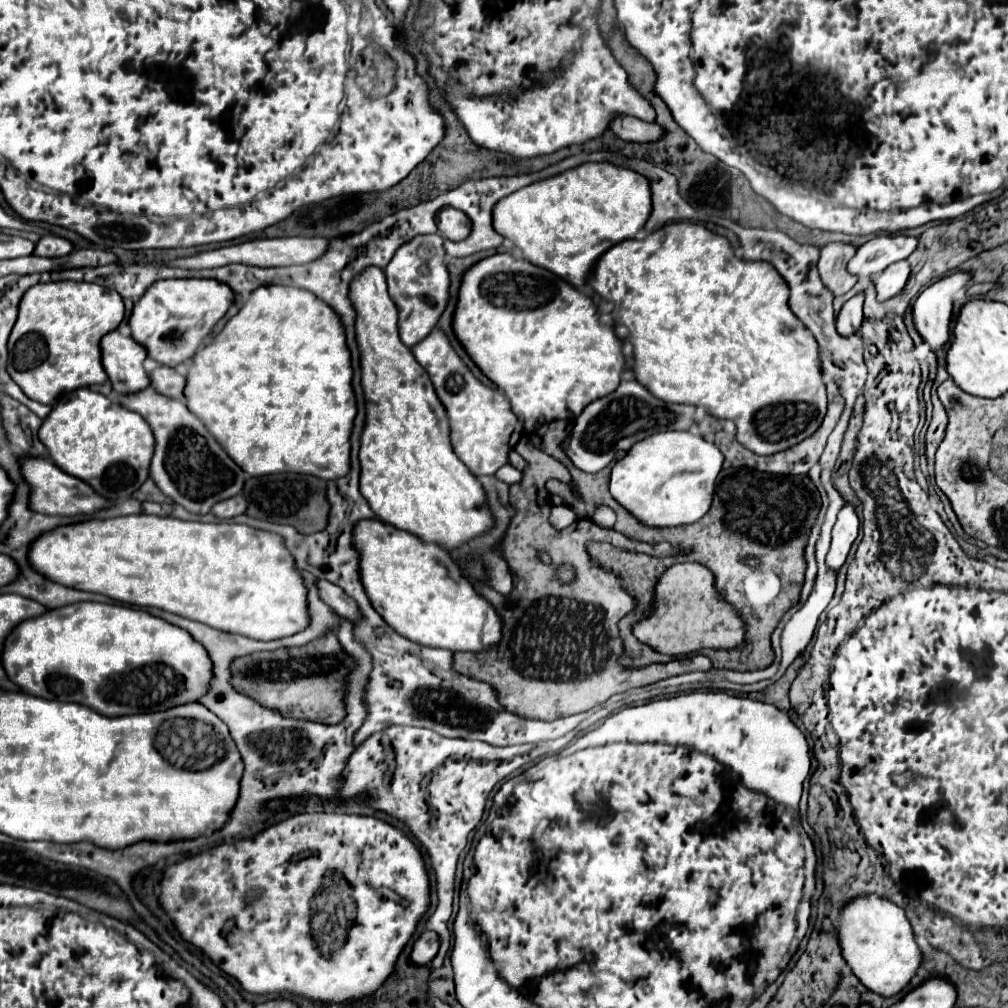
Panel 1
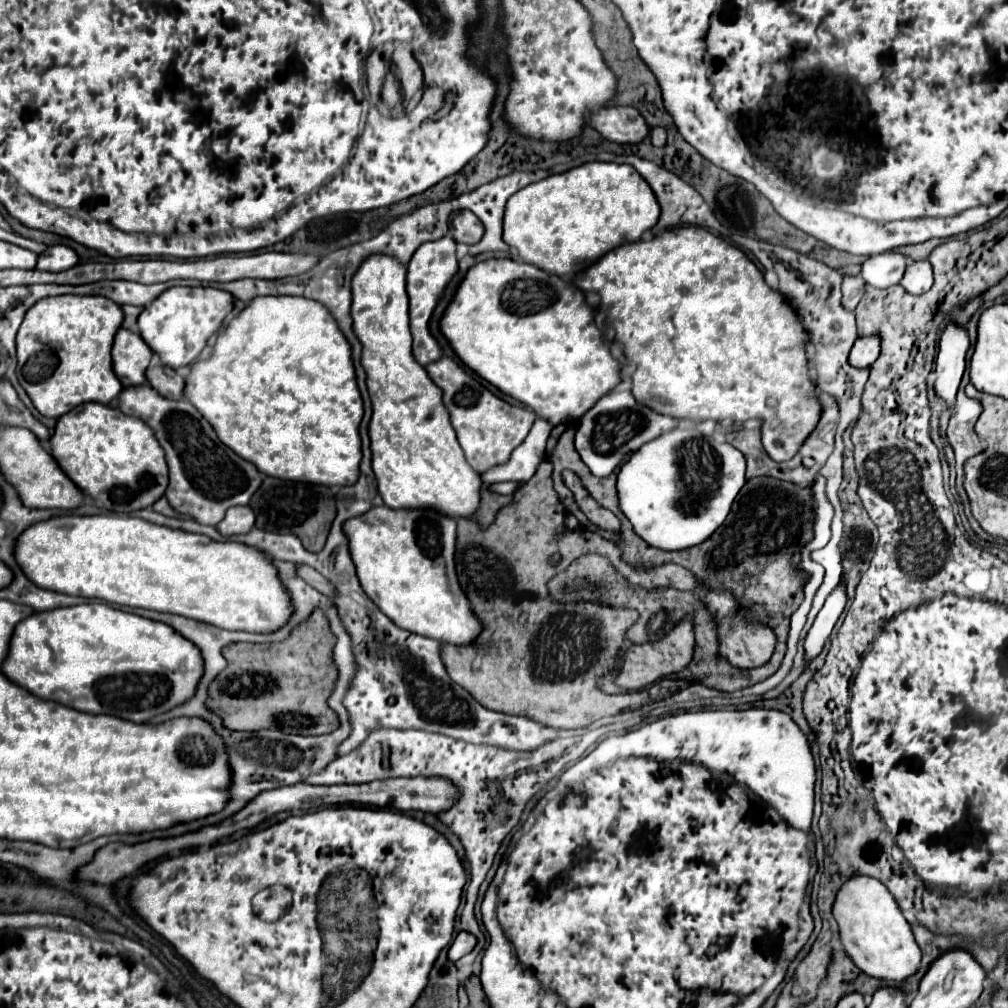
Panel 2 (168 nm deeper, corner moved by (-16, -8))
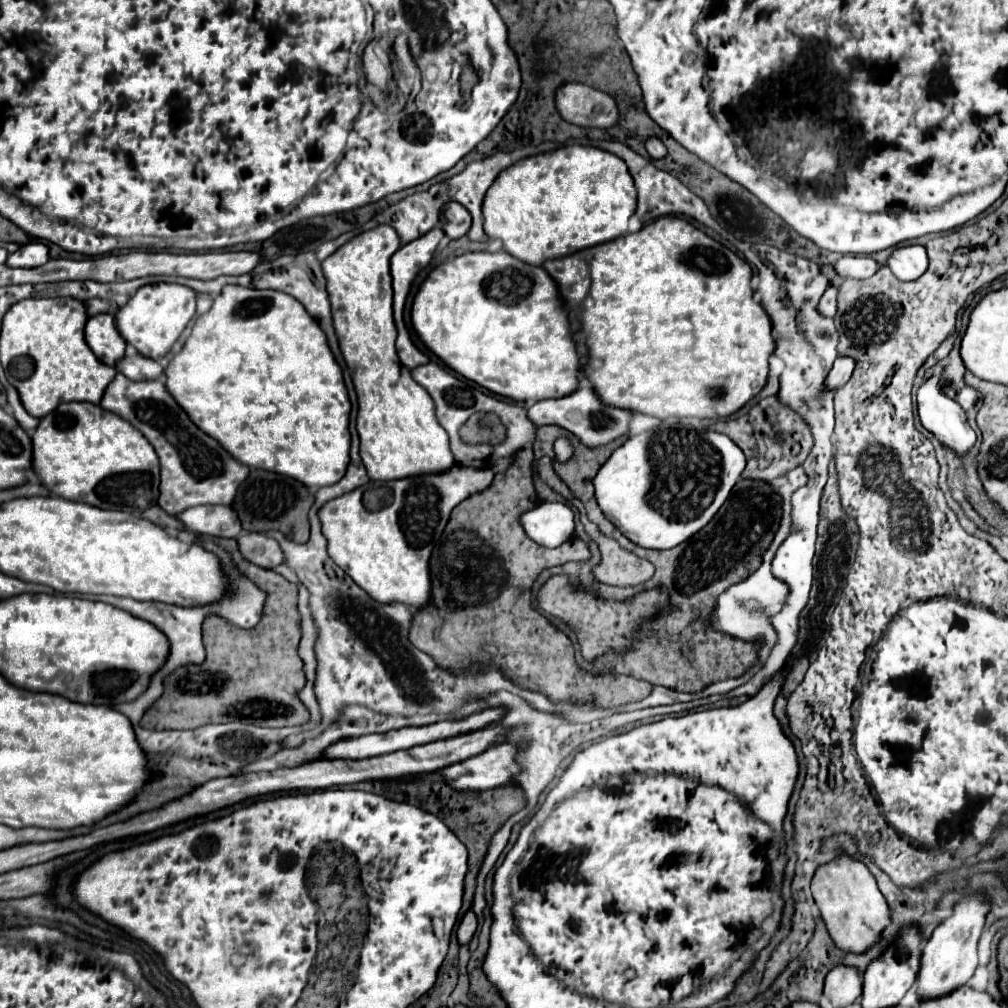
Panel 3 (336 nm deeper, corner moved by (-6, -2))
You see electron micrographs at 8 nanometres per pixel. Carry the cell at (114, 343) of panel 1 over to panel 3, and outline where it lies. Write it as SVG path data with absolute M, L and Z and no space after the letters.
M96 314L90 316L86 320L84 326L84 334L86 334L86 342L90 346L90 350L98 356L98 360L102 360L104 364L116 366L116 362L124 356L124 348L126 342L120 336L120 332L116 330L114 318L110 314Z

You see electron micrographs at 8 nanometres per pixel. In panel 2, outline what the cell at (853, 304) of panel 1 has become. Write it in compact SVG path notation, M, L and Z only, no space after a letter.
M872 334L868 338L858 338L854 342L848 360L852 362L852 366L872 366L878 354L880 354L880 336Z

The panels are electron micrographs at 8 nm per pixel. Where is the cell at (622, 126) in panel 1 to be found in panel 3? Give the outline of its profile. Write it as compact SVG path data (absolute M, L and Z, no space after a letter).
M580 82L562 84L556 90L556 110L566 122L578 126L610 128L610 124L618 120L614 98Z

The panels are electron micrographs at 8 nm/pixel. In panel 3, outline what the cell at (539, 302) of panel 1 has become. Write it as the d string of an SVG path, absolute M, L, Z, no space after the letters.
M466 252L434 266L414 296L410 320L418 338L448 368L494 394L520 402L562 398L578 384L582 364L570 338L568 314L556 282L542 266L526 264L508 252Z

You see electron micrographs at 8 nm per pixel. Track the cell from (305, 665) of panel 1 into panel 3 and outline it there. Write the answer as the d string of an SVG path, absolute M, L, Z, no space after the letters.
M210 540L226 548L232 554L236 570L250 578L262 592L266 592L262 618L252 630L242 630L220 616L208 616L202 624L206 660L202 664L186 664L176 668L164 680L162 696L146 710L140 726L146 730L186 730L204 726L208 722L230 720L268 728L304 724L308 720L308 712L298 700L298 692L304 688L306 680L302 672L302 660L298 660L296 654L300 636L296 584L288 582L274 570L246 564L246 560L238 556L236 540Z

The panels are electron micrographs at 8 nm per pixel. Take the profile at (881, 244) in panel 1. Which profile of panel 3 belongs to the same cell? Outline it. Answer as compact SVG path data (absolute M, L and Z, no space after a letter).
M842 256L838 262L834 262L834 270L842 278L868 278L878 268L880 264L866 256Z

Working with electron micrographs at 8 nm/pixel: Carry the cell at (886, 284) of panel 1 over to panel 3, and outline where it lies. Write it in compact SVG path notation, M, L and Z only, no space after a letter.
M902 246L896 248L888 258L888 268L898 280L916 280L928 268L928 256L924 246Z

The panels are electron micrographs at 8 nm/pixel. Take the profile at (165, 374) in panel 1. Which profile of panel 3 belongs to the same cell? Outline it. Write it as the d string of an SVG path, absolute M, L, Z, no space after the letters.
M140 354L124 356L122 360L116 362L116 368L124 372L124 376L128 376L130 380L152 380L162 376L162 366Z

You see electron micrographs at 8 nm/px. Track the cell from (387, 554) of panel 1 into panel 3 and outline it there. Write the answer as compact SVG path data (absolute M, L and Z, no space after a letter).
M452 466L436 474L420 474L388 482L372 480L364 486L358 486L356 490L326 502L318 510L322 534L328 540L328 554L362 590L374 596L374 600L402 602L406 606L422 608L422 604L430 600L430 574L428 574L430 552L434 548L434 542L438 542L438 538L442 536L452 508L458 502L472 496L474 492L482 492L484 488L488 488L492 480L494 472L490 468Z

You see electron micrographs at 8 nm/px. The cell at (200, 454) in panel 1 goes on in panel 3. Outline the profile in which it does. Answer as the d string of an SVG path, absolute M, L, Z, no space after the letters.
M118 372L108 384L100 406L128 420L154 446L162 470L158 506L170 516L200 504L232 504L240 482L246 480L250 472L248 466L236 462L214 438L198 430L188 414L168 394L162 380L134 382Z

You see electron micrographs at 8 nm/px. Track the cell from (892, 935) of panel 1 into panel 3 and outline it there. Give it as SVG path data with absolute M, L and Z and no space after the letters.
M840 854L838 858L820 864L812 876L812 896L820 910L820 916L828 928L830 938L838 948L846 952L864 952L874 944L888 924L890 908L880 894L870 870L856 858Z

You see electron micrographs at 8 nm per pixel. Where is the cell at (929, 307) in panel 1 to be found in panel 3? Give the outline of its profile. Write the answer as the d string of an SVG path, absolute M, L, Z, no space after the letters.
M936 374L918 388L918 414L920 414L922 426L928 432L932 432L942 442L942 446L950 448L958 458L964 458L976 442L976 432L970 428L966 420L966 412L954 400L950 400L946 394L940 392L938 382L940 382L940 376Z

